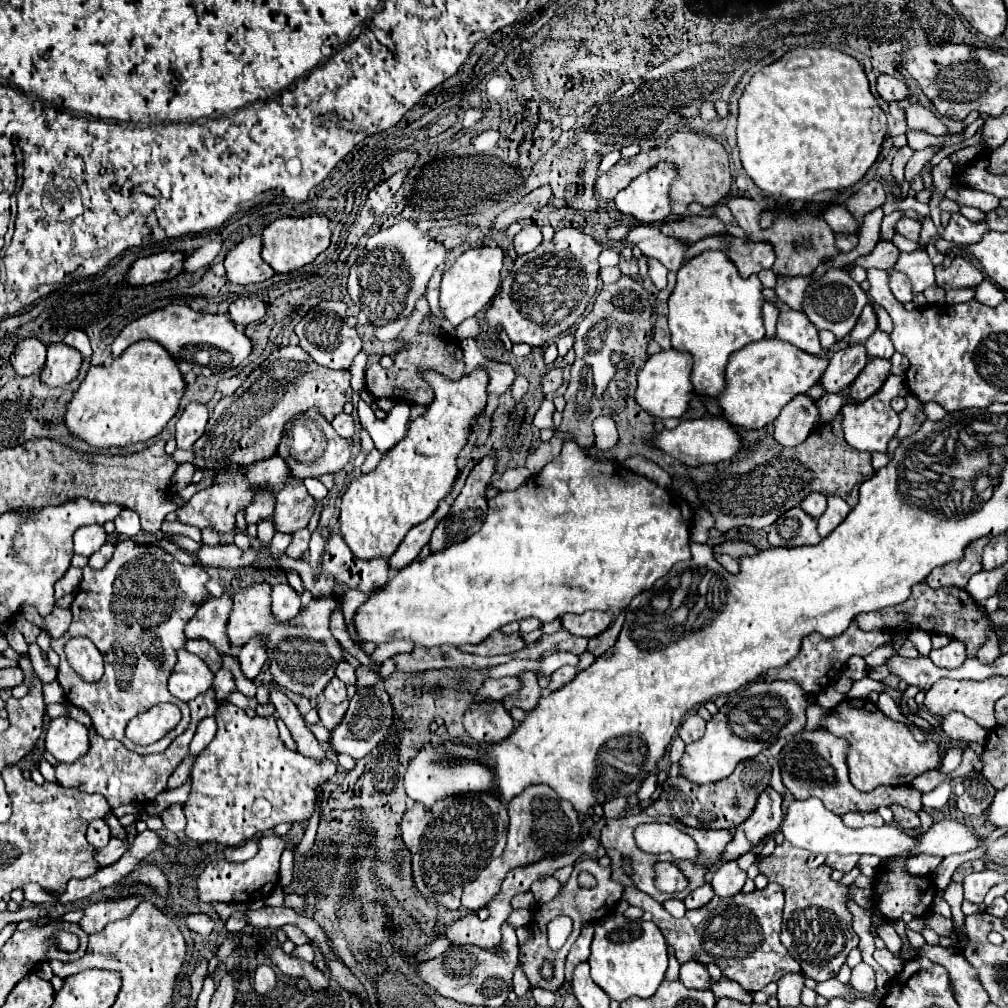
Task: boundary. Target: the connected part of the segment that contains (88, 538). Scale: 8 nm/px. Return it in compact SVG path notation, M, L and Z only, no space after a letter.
M84 525L74 533L74 553L90 557L106 543L106 531L102 525Z

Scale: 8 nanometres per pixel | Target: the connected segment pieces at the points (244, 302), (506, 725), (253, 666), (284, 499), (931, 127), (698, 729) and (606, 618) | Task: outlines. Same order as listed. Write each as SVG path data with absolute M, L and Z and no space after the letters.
M250 297L236 299L228 309L228 315L232 317L232 321L242 327L252 321L262 319L264 313L266 313L266 303L260 299L250 299Z
M500 701L474 705L464 713L464 729L474 743L494 745L504 741L514 731L514 721Z
M262 637L250 639L250 643L246 643L246 645L240 649L238 661L240 661L240 671L242 671L242 675L252 681L252 679L260 673L262 665L266 663L264 639L262 639Z
M288 483L276 497L272 523L280 533L304 529L314 513L314 497L306 491L304 483Z
M908 103L906 123L918 131L926 131L932 135L946 135L946 125L942 123L942 119L918 103Z
M692 713L692 715L688 715L686 721L682 723L678 735L680 735L680 739L688 745L688 743L692 743L692 741L698 741L698 739L704 735L704 727L706 727L706 721L704 721L700 715Z
M588 611L588 613L576 615L576 617L572 617L572 615L562 617L562 627L566 631L570 631L572 635L584 637L584 639L592 639L592 637L600 635L612 623L614 623L612 613L598 613L598 611Z

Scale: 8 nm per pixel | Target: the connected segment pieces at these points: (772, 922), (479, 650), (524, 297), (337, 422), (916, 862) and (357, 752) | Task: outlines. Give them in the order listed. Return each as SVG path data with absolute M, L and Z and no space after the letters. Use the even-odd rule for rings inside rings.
M768 883L764 889L756 889L748 895L738 893L736 897L726 899L714 897L708 905L686 911L680 919L674 919L658 901L638 889L624 891L624 899L634 907L652 913L652 921L664 933L668 947L674 949L678 963L688 963L692 959L702 965L714 963L722 969L724 979L740 983L748 993L760 991L764 985L778 981L786 973L800 971L800 965L780 943L784 891L776 883Z
M500 631L492 633L486 641L476 643L476 645L462 645L460 651L472 653L472 655L504 655L504 653L516 653L524 647L524 641L520 639L518 633L514 635L504 635Z
M558 229L552 241L544 241L532 253L518 257L510 275L504 279L500 291L496 293L492 305L486 311L486 323L490 327L500 325L512 343L528 343L530 347L542 347L546 341L560 337L568 331L588 309L596 287L598 287L598 255L602 253L602 243L594 237L580 233L576 229Z
M348 413L336 415L334 421L332 421L332 427L334 427L334 431L336 431L340 437L346 437L346 439L350 439L350 437L356 433L356 429L354 429L354 419L352 419L352 415L348 415Z
M920 855L920 857L910 857L906 861L906 869L910 875L926 875L936 871L936 867L942 863L940 857L932 857L932 855Z
M382 685L360 687L360 691L356 691L354 699L350 701L350 709L344 715L344 721L332 731L330 745L336 753L348 753L354 759L362 759L376 745L384 741L388 729L392 727L392 719L394 719L394 709L390 703L390 695L384 691L384 687ZM352 709L354 709L354 715L352 715Z

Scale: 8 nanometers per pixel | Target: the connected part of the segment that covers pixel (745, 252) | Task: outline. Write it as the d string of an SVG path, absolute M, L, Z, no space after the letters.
M730 237L726 255L744 279L748 279L754 273L760 273L762 269L772 269L774 265L774 249L766 241L754 243L744 241L740 237Z

